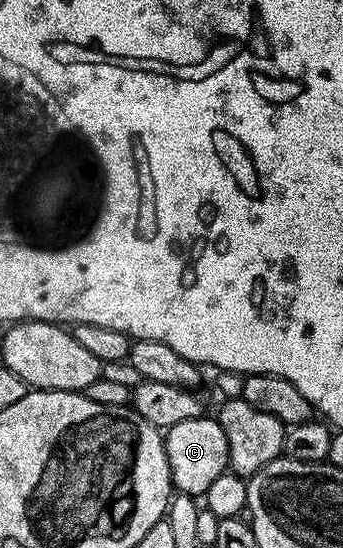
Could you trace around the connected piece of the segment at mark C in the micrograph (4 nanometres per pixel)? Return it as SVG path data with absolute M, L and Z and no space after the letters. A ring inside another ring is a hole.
M200 417L189 421L180 421L179 424L166 428L163 444L167 450L167 460L171 470L171 482L176 492L192 497L206 496L209 485L217 481L229 467L229 441L225 441L225 429L221 429L218 418Z

